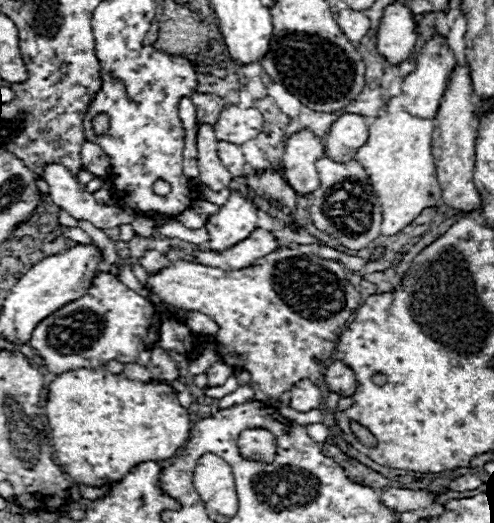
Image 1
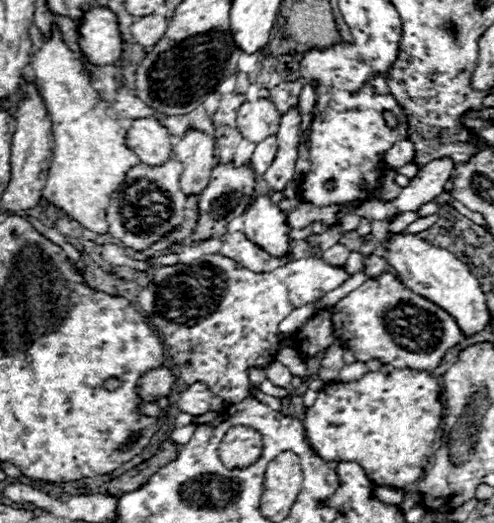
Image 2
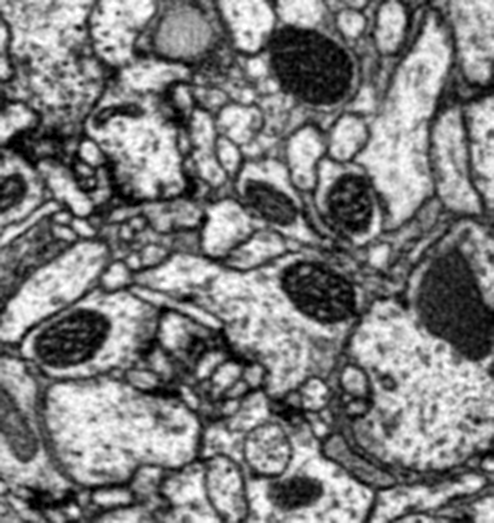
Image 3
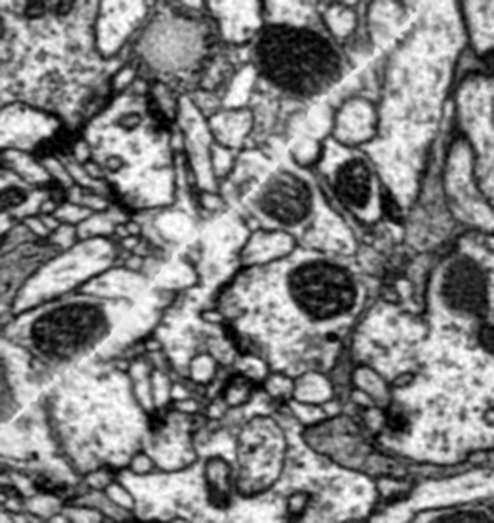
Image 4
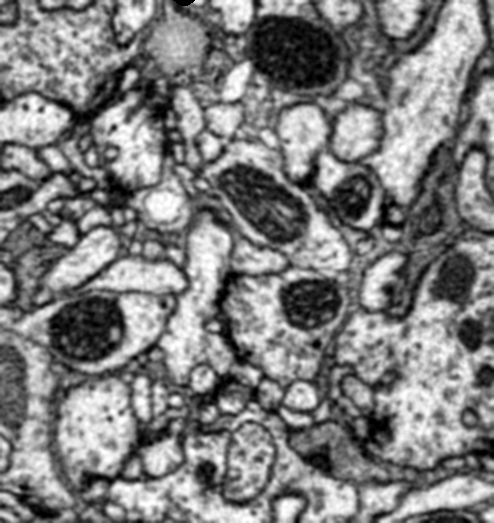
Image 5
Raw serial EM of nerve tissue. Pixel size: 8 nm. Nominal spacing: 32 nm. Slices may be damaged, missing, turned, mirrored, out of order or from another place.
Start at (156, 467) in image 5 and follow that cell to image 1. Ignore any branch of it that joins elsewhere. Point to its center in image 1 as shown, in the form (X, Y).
(101, 424)

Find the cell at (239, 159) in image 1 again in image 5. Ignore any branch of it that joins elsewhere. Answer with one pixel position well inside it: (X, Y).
(211, 147)

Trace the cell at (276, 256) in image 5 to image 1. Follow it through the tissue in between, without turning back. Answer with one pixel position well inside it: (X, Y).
(261, 243)

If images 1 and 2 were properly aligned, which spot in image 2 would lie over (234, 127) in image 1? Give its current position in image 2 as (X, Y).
(261, 122)

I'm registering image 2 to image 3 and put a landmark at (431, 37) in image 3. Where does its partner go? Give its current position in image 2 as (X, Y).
(54, 45)

